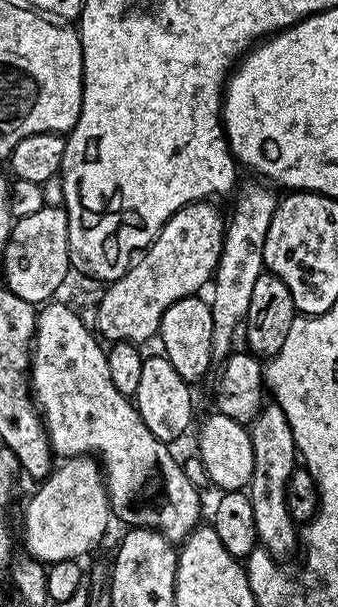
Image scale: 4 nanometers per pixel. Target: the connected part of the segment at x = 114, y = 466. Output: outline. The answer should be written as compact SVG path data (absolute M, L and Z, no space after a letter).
M50 301L38 311L34 326L32 354L28 378L32 398L46 424L46 435L58 457L90 457L95 455L106 481L113 518L127 523L127 528L152 527L168 542L181 545L203 522L200 490L188 481L179 457L170 452L167 444L152 437L152 429L144 425L137 406L116 389L108 373L107 348L93 330L85 327L79 312L66 303Z

